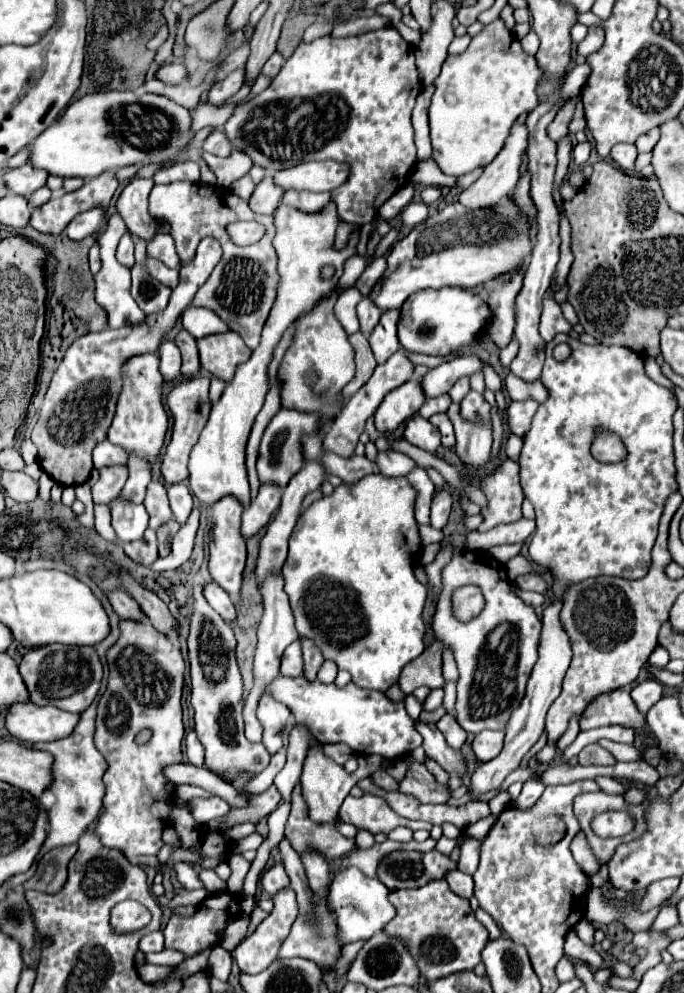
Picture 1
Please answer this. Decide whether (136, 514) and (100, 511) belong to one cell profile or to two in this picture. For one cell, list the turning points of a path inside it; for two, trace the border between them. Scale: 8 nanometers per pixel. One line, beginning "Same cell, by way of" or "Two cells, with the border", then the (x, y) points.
Two cells, with the border (110, 505), (111, 524), (114, 528), (114, 531), (116, 532), (120, 544)

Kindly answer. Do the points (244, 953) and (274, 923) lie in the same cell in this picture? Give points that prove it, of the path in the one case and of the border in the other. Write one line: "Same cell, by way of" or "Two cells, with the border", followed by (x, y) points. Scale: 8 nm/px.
Same cell, by way of (261, 938)

